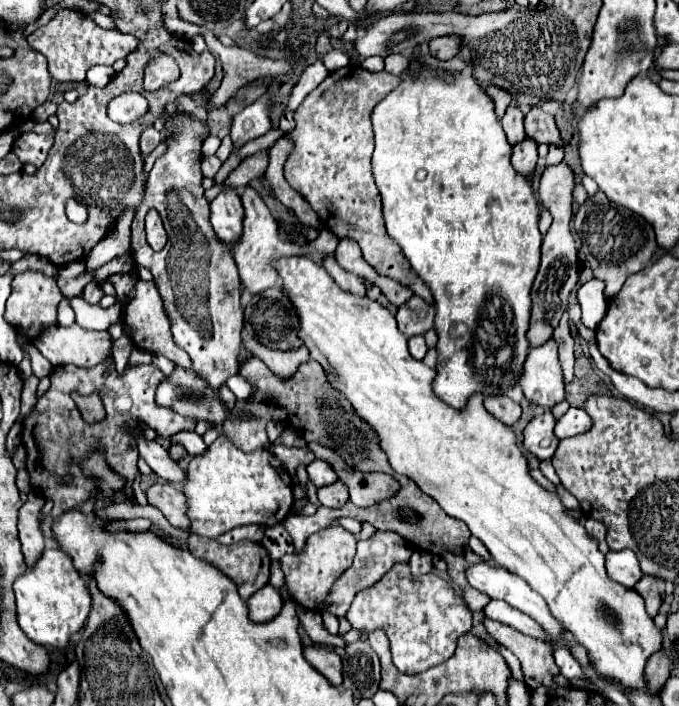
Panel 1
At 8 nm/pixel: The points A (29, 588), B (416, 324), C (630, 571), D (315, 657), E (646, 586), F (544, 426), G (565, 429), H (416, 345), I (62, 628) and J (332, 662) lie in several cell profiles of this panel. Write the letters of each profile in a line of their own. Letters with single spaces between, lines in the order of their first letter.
A I
B
C
D J
E
F
G
H

